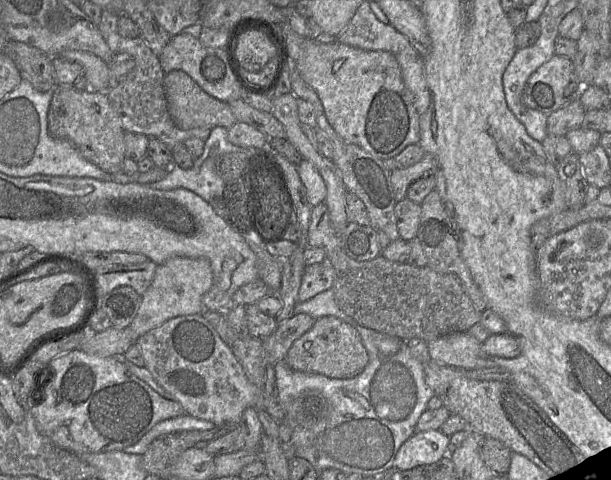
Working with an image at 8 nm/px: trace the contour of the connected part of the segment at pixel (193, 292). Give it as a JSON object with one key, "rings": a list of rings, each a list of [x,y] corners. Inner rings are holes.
{"rings":[[[172,257],[158,265],[153,281],[142,295],[138,313],[130,325],[135,333],[135,340],[175,317],[202,314],[204,312],[202,299],[212,284],[213,272],[206,258]]]}

